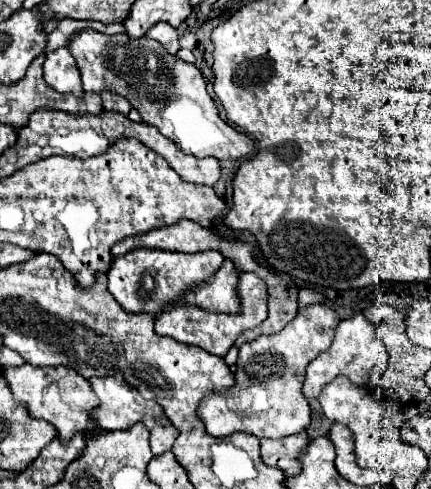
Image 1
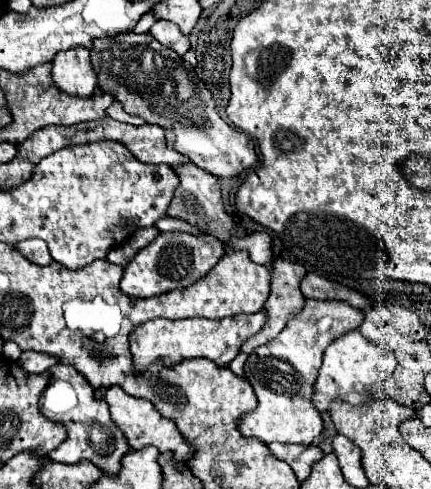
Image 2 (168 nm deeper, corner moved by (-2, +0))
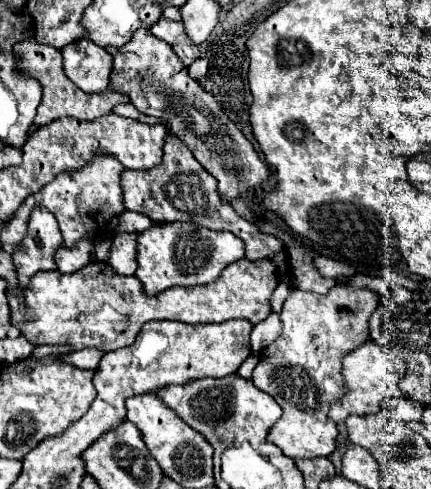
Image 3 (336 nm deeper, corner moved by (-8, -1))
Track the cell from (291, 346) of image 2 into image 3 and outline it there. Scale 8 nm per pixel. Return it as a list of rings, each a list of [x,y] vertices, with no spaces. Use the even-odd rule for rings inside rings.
[[[338,282],[326,296],[292,290],[284,302],[282,334],[262,352],[252,382],[270,394],[284,410],[268,440],[288,458],[320,458],[336,450],[338,428],[328,418],[332,402],[348,394],[342,378],[342,358],[368,340],[368,320],[380,304],[380,294]]]

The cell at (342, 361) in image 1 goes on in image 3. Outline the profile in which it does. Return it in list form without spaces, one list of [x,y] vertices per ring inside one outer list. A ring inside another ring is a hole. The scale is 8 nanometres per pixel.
[[[368,340],[362,346],[358,346],[356,350],[352,350],[350,354],[344,356],[344,368],[342,368],[346,386],[348,386],[348,394],[344,396],[342,402],[334,402],[328,418],[332,418],[334,422],[344,422],[348,418],[348,414],[358,414],[358,416],[368,416],[368,414],[376,414],[380,410],[380,404],[384,398],[390,396],[404,396],[402,390],[398,388],[398,382],[404,378],[406,374],[406,364],[392,354],[392,350],[382,348],[380,344]]]

